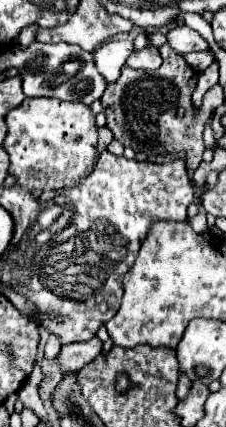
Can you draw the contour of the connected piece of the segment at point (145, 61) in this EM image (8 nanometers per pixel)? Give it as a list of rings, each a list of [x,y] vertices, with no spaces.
[[[144,47],[140,51],[132,51],[132,55],[126,61],[128,67],[132,69],[144,69],[144,71],[154,71],[162,65],[162,57],[156,47]]]

